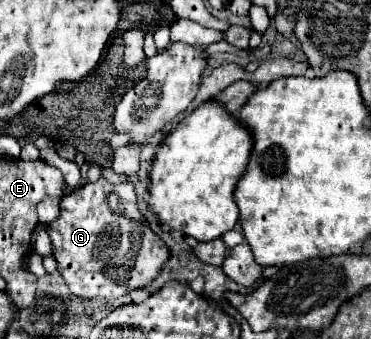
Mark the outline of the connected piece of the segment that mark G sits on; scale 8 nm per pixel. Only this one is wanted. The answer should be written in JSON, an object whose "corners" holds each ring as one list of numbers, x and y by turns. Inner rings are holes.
{"corners":[[100,178,64,196,60,200,60,218,48,226,48,234,58,272,72,294,82,298,118,298,130,290,144,288,170,256,166,244,142,218,130,182,110,184]]}

